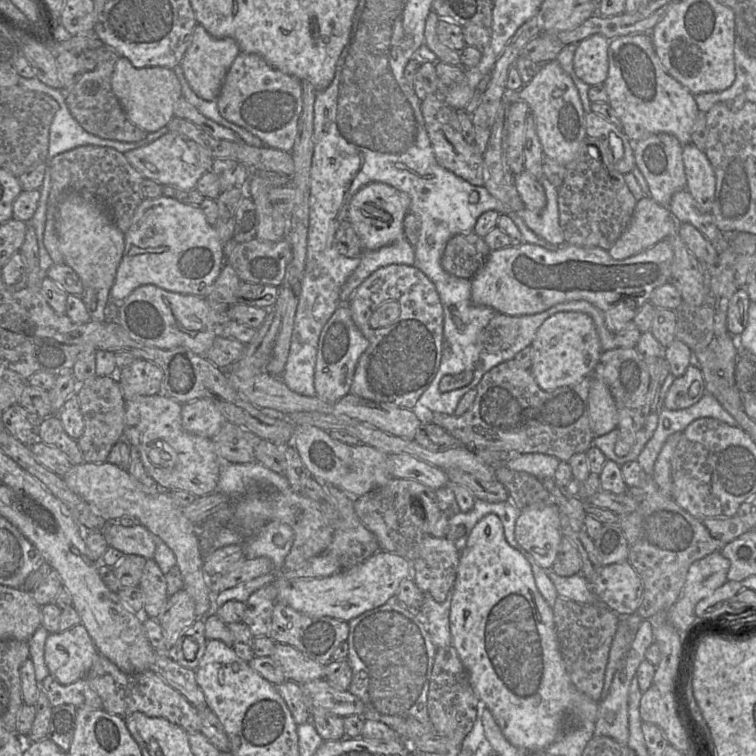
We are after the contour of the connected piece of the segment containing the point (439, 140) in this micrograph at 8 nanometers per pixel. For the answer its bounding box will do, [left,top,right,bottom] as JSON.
[421,95,484,186]

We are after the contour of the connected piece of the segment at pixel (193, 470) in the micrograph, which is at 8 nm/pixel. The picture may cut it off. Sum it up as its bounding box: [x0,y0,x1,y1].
[124,394,223,497]

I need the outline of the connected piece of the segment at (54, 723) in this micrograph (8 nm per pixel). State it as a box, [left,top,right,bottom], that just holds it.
[48,705,77,752]

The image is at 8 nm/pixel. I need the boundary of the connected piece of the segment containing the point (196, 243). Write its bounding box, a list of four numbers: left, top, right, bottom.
[110,196,224,301]

